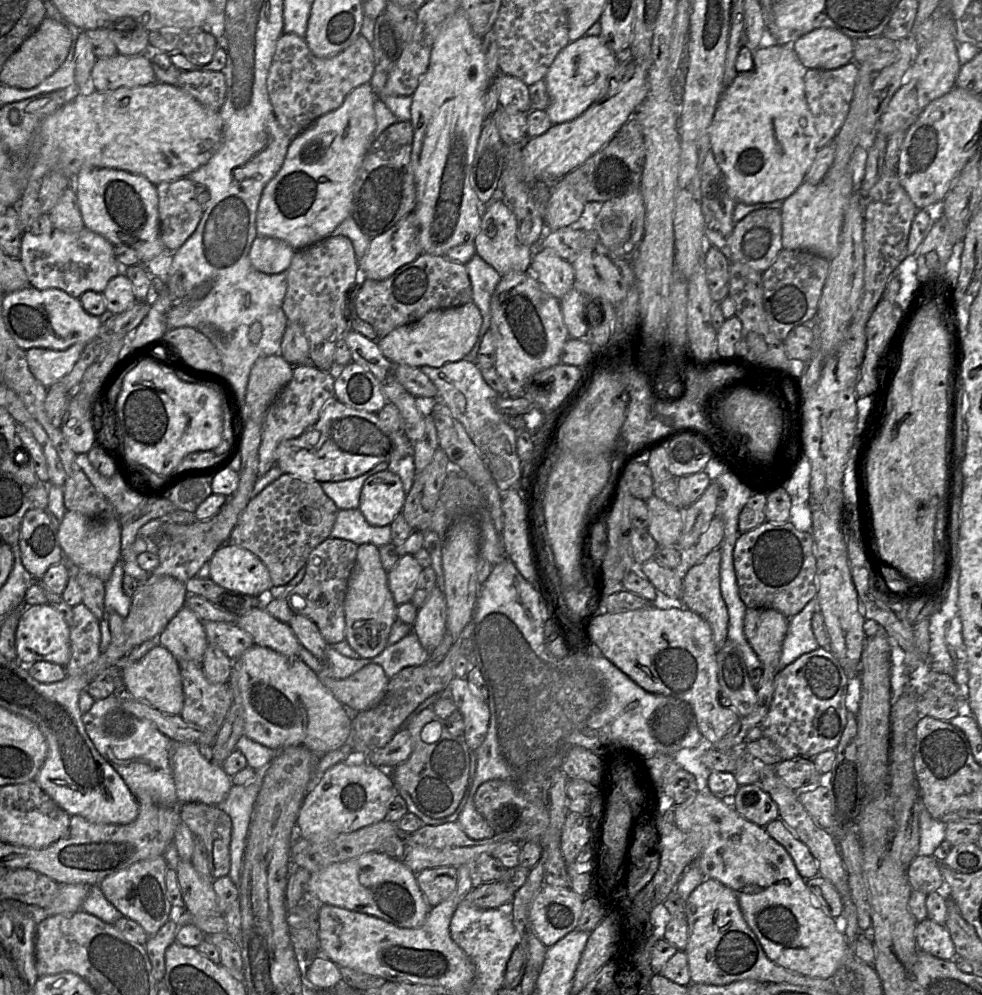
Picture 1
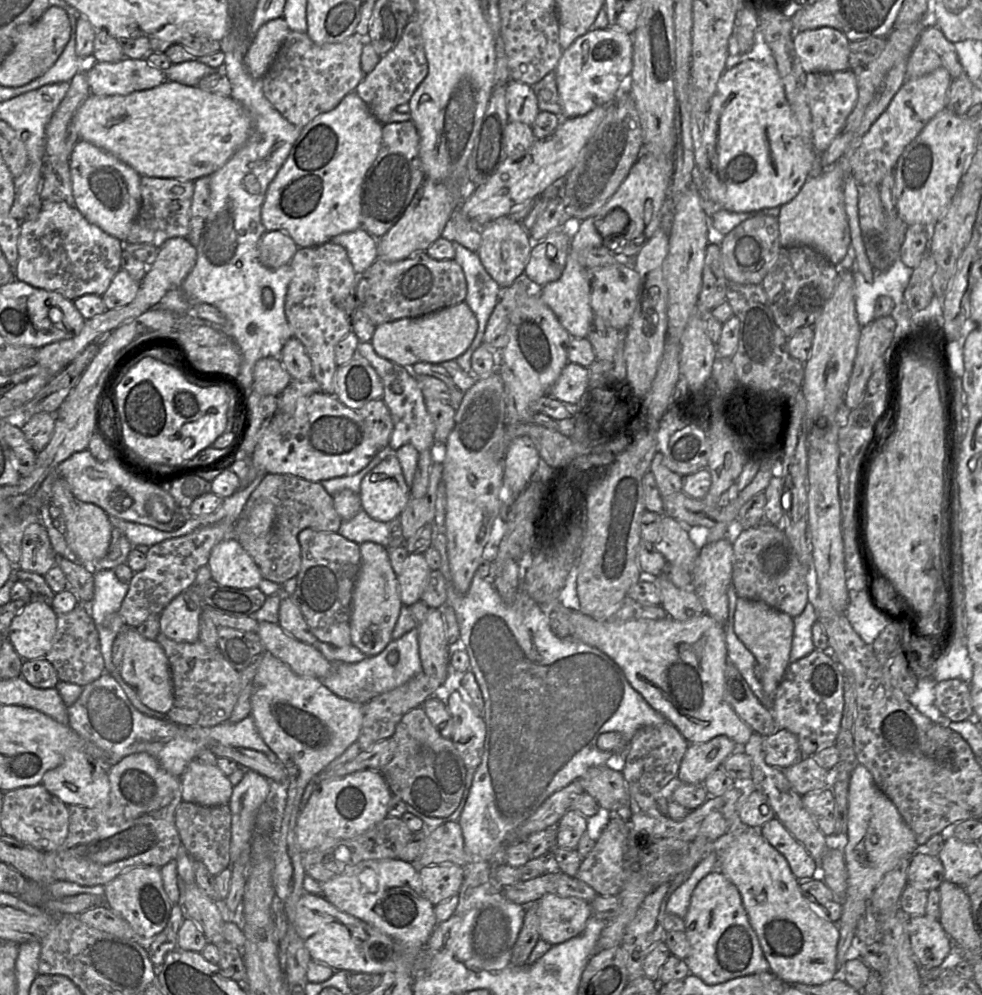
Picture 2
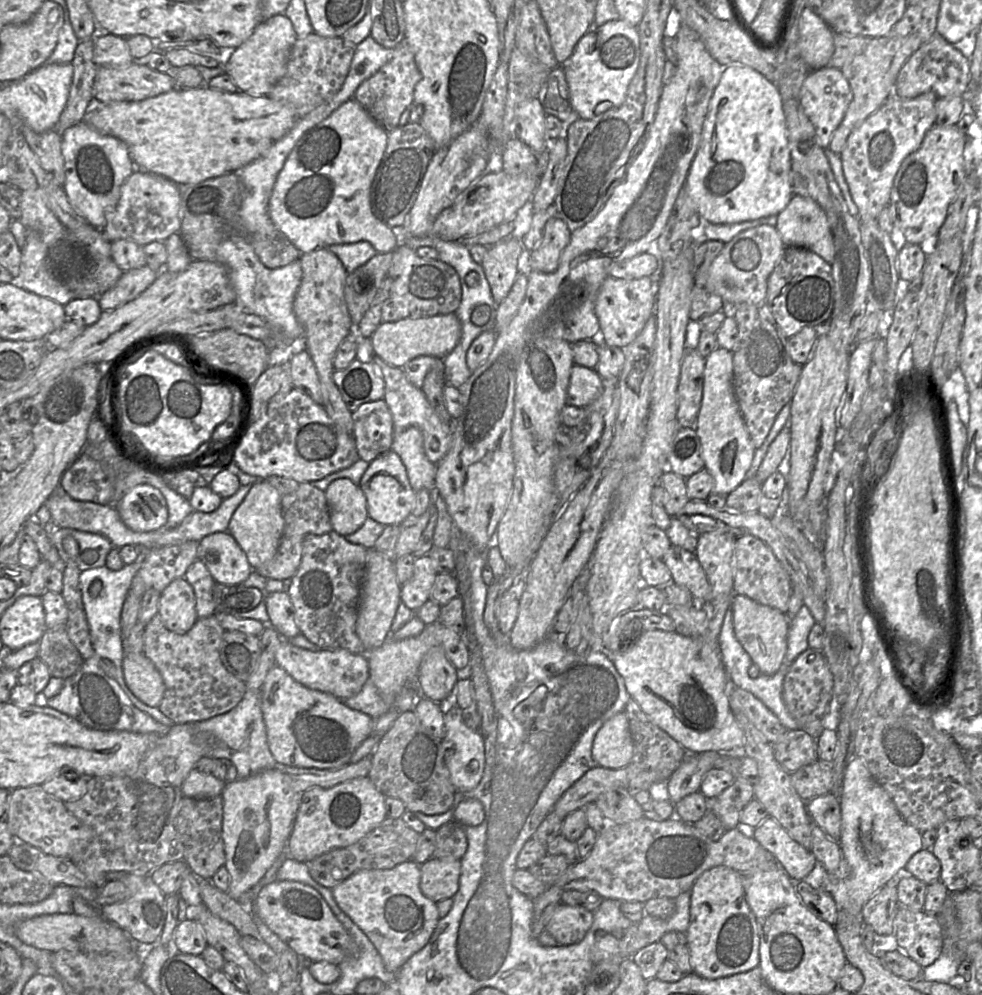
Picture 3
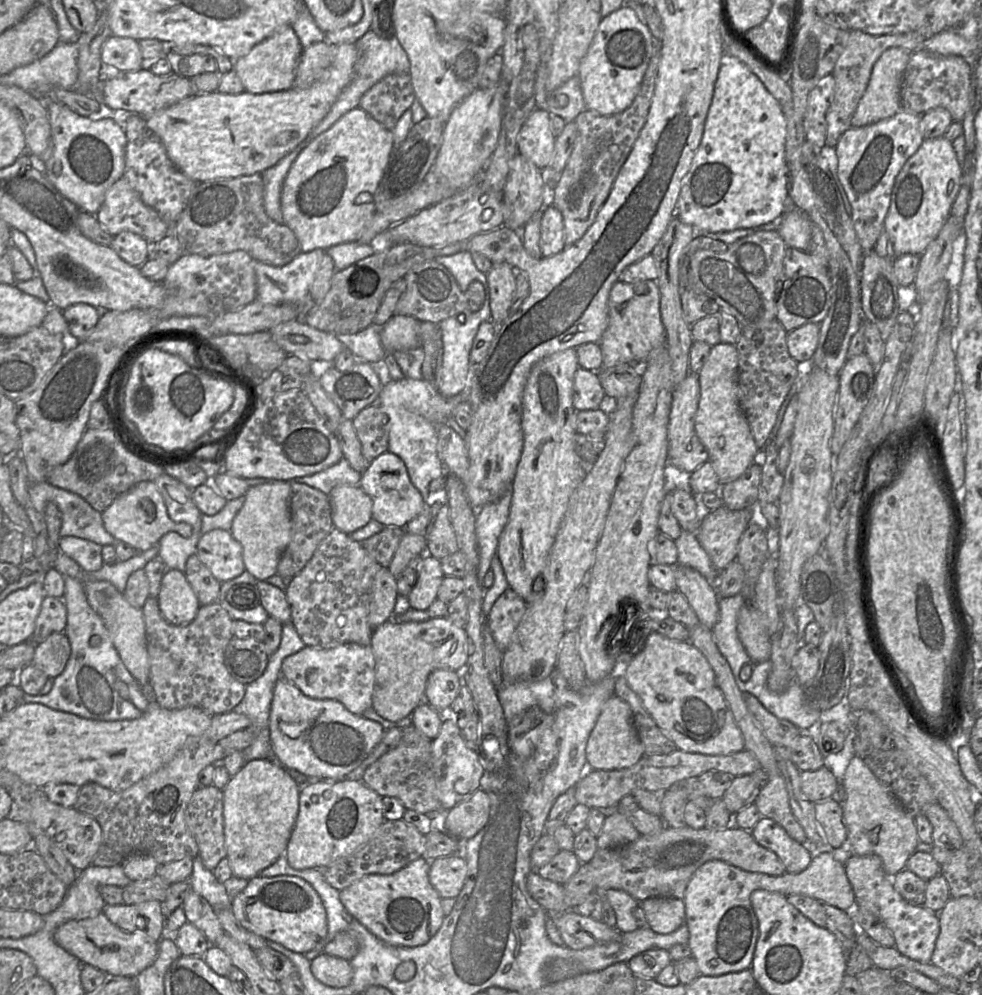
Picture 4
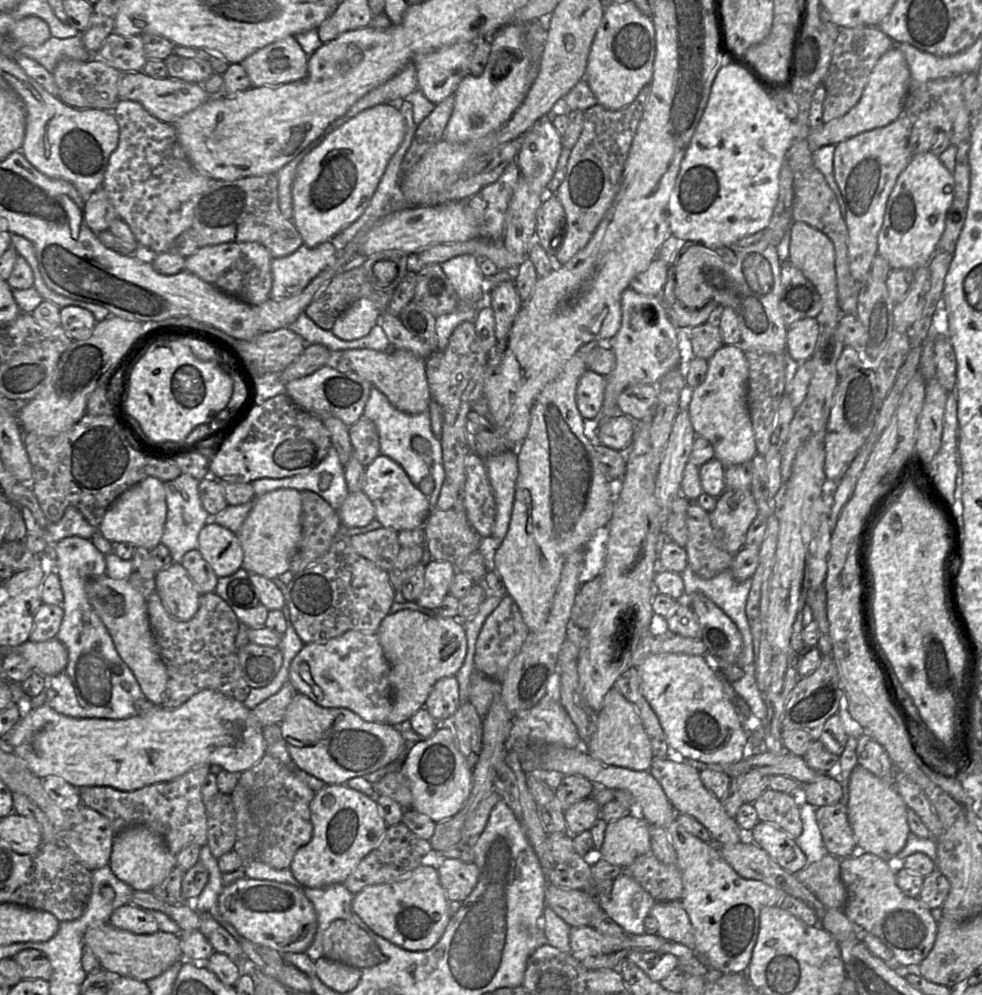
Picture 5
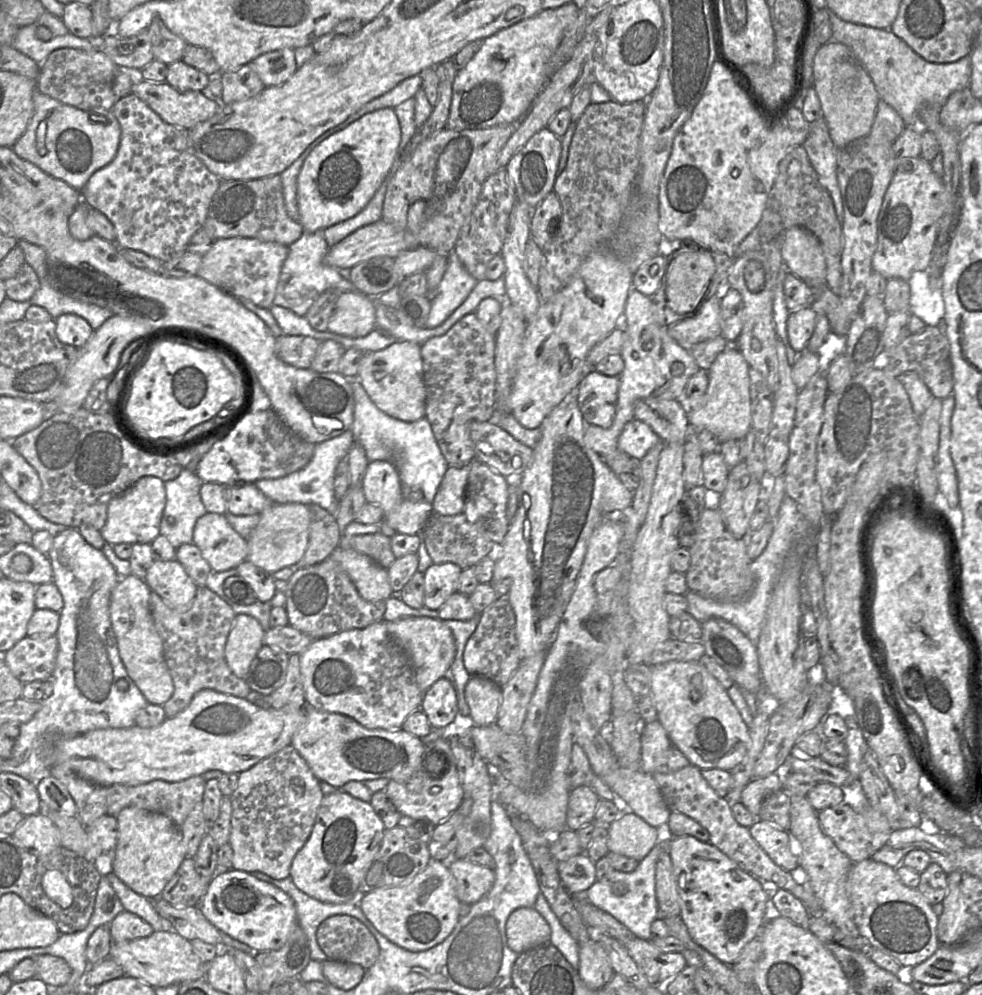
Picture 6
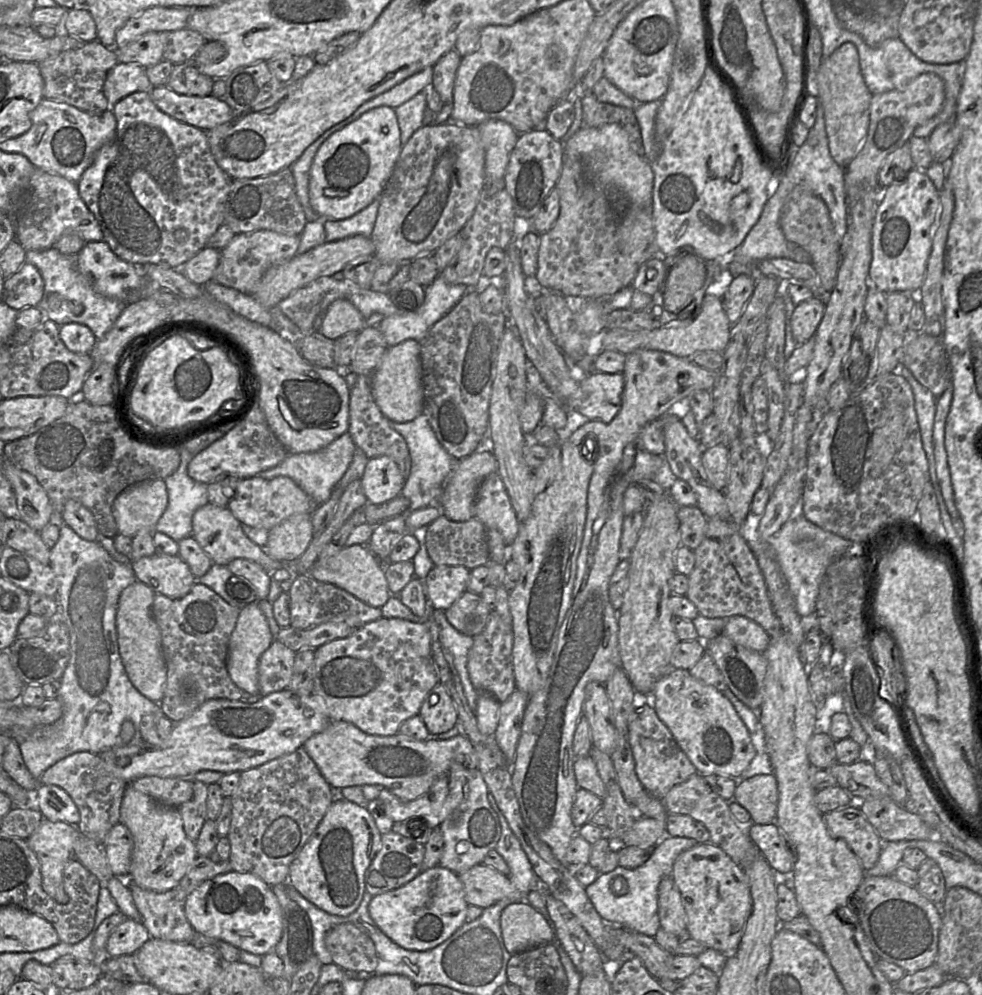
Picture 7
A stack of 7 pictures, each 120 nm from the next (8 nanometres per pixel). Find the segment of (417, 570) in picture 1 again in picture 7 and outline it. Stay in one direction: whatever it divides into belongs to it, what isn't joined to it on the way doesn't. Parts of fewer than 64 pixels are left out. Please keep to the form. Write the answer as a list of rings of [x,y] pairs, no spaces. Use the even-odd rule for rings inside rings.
[[[433,566],[424,580],[425,594],[434,610],[446,611],[467,590],[470,570],[464,566]]]

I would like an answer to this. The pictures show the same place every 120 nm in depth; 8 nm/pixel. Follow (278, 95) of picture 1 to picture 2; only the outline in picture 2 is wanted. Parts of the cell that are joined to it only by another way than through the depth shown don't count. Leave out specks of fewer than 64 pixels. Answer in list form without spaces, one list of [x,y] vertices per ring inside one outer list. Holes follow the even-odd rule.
[[[290,30],[262,79],[265,97],[285,119],[303,128],[318,115],[335,108],[363,80],[360,59],[366,38],[354,33],[342,42],[318,45],[306,32]]]

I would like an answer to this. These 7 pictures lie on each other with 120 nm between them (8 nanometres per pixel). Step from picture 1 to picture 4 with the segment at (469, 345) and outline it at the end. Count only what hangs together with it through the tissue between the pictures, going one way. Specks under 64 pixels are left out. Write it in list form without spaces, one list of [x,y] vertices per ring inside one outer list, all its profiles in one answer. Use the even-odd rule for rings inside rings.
[[[394,315],[380,328],[380,341],[387,352],[421,347],[421,321],[406,315]]]

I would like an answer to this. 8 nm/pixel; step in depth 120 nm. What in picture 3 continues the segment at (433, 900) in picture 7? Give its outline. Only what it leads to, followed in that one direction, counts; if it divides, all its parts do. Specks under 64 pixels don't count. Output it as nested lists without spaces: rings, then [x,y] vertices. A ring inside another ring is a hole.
[[[408,860],[392,869],[359,870],[331,889],[339,908],[369,938],[380,954],[386,969],[394,974],[413,954],[428,943],[440,919],[437,903],[424,896],[420,890],[420,878],[420,865]]]

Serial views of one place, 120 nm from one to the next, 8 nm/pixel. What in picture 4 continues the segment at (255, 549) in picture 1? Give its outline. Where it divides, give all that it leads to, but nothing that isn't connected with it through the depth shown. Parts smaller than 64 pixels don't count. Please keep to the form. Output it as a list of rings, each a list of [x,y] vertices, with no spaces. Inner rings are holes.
[[[289,482],[291,485],[289,503],[292,521],[291,540],[278,563],[277,574],[281,577],[294,577],[298,574],[312,558],[322,540],[334,528],[328,495],[306,484]]]

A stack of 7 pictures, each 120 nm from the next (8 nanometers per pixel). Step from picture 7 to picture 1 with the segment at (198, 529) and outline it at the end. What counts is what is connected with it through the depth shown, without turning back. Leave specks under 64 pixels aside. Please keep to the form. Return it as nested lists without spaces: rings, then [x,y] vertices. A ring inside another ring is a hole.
[[[225,543],[209,560],[210,578],[229,590],[266,598],[273,586],[265,564],[251,551]]]

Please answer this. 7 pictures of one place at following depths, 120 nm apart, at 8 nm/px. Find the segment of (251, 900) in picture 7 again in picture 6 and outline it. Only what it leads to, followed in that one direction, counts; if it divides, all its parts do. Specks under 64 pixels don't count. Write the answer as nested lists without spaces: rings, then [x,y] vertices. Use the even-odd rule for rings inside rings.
[[[233,869],[212,877],[198,908],[216,928],[255,952],[280,949],[297,922],[295,905],[289,895],[251,873]]]

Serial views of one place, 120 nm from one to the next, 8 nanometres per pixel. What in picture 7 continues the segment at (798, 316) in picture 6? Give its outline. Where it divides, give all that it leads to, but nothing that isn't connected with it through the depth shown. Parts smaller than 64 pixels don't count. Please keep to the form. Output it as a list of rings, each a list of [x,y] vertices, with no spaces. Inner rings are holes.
[[[817,296],[795,305],[790,325],[793,338],[798,345],[814,337],[823,317],[825,306],[823,299]]]

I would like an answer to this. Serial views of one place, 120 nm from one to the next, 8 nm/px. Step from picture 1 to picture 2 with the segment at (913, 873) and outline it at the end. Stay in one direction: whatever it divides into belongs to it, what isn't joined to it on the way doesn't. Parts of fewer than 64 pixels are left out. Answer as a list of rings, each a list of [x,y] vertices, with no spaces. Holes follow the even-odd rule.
[[[916,852],[910,859],[908,884],[930,891],[938,889],[944,881],[944,868],[938,857]]]

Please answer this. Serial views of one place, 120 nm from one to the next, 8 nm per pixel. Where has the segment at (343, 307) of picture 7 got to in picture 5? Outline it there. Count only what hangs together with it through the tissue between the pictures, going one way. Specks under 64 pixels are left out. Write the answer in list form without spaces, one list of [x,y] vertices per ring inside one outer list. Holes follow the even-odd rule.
[[[360,298],[337,317],[331,332],[346,341],[362,338],[377,324],[380,313],[371,300]]]

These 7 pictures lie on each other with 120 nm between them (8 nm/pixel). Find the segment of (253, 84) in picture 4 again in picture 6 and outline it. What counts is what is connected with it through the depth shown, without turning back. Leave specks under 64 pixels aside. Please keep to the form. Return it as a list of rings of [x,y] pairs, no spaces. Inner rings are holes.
[[[283,48],[264,53],[252,61],[252,68],[265,87],[279,86],[298,69],[295,51],[292,48]]]

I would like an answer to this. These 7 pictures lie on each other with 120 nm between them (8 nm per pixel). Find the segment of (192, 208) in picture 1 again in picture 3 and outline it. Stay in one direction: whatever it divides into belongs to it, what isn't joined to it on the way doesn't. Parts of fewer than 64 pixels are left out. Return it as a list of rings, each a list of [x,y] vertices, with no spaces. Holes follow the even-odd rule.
[[[135,169],[121,185],[119,201],[115,210],[107,214],[107,221],[102,230],[111,242],[125,239],[140,246],[155,241],[164,242],[172,234],[180,231],[181,200],[182,187],[180,185],[161,175]]]

